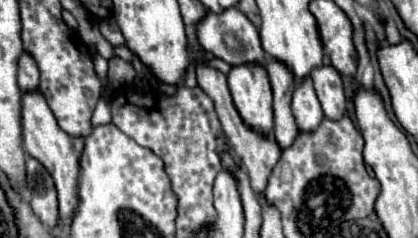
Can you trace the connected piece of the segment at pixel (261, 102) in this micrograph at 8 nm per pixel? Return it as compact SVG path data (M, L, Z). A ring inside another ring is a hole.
M259 64L233 66L229 76L229 90L233 104L251 130L257 134L271 134L273 130L273 94L267 70Z

